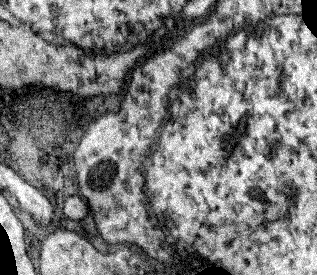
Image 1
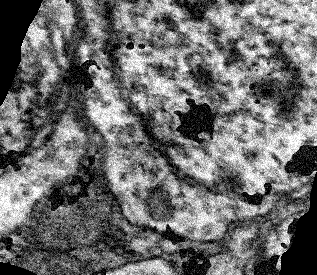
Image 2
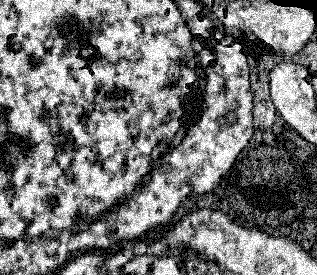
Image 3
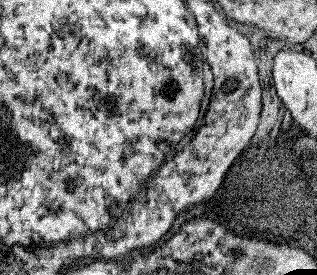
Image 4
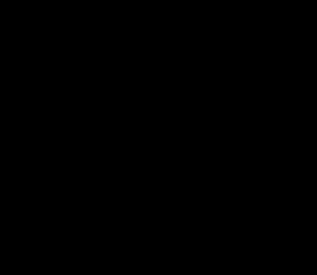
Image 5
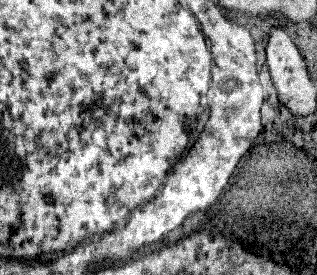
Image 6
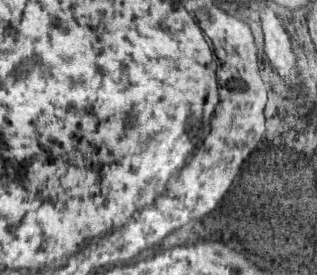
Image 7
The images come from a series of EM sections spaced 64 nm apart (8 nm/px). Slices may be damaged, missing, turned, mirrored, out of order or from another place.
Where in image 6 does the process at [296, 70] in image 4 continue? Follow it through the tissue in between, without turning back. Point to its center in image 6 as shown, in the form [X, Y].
[291, 76]

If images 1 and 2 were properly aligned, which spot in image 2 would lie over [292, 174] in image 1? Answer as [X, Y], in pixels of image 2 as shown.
[264, 50]

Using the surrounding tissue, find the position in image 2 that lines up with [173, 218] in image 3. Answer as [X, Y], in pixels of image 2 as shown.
[78, 121]

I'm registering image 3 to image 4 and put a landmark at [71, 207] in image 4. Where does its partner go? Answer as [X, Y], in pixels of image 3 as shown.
[69, 203]

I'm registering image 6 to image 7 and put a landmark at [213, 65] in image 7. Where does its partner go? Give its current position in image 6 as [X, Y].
[211, 66]

